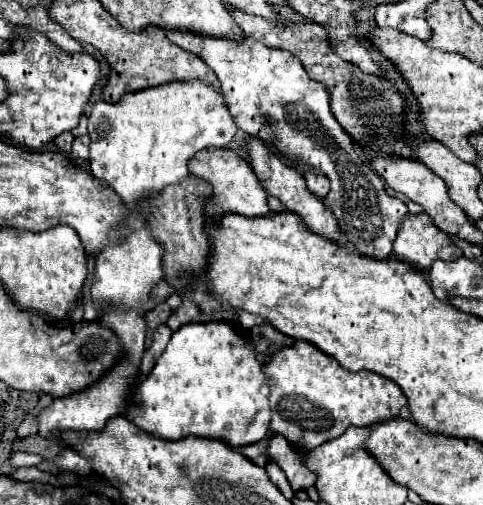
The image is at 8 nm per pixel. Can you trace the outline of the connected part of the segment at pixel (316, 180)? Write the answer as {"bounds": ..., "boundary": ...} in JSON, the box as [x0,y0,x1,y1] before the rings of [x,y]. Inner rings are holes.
{"bounds":[304,173,330,197],"boundary":[[[306,173],[304,177],[306,177],[308,189],[310,189],[316,197],[324,197],[324,195],[328,193],[330,183],[328,183],[328,179],[324,179],[324,175],[320,175],[320,173]]]}

